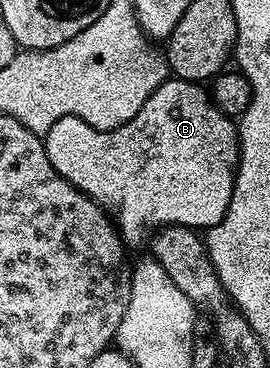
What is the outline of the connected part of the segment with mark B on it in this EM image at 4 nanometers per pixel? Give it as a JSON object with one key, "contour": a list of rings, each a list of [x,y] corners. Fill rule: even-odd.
{"contour":[[[179,79],[163,81],[154,91],[154,95],[150,95],[150,99],[146,99],[142,111],[138,111],[138,115],[134,115],[134,119],[122,123],[122,127],[117,129],[95,129],[90,127],[90,123],[86,123],[77,117],[63,117],[58,119],[58,123],[54,123],[54,127],[50,127],[48,133],[43,134],[42,140],[50,163],[54,163],[54,171],[58,171],[58,175],[62,175],[62,179],[69,181],[75,189],[82,191],[90,200],[100,204],[101,209],[110,214],[121,238],[129,246],[140,245],[144,240],[145,244],[150,237],[148,229],[153,228],[152,230],[155,230],[157,227],[166,225],[184,225],[187,229],[207,231],[224,218],[226,207],[230,207],[230,195],[236,182],[236,169],[240,165],[238,125],[233,118],[227,117],[224,112],[212,104],[209,90],[203,84]]]}

